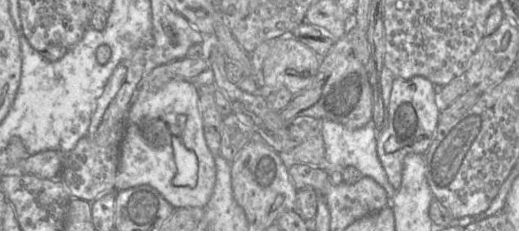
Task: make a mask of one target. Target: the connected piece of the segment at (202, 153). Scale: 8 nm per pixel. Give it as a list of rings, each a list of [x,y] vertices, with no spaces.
[[[173,79],[160,88],[140,86],[125,119],[125,134],[120,145],[114,191],[148,184],[155,188],[173,208],[204,210],[214,189],[216,166],[215,155],[209,150],[204,138],[199,95],[200,89],[186,79]]]

